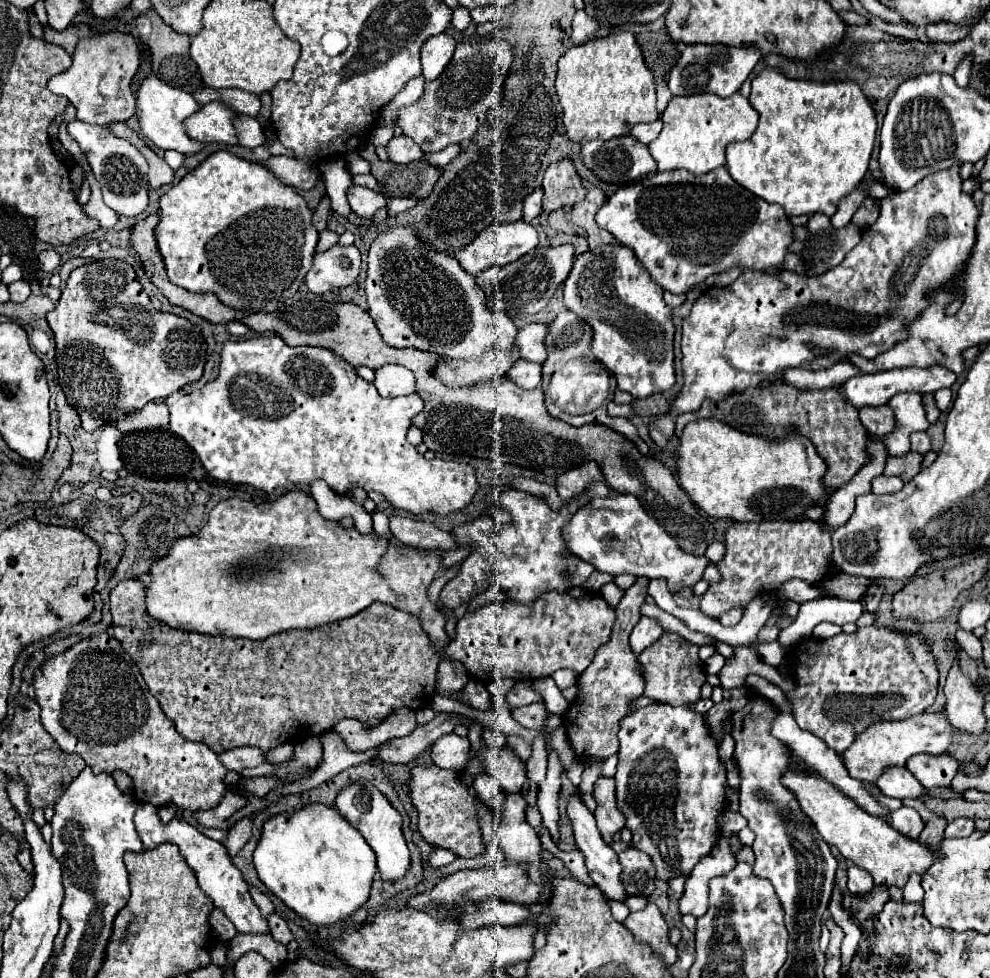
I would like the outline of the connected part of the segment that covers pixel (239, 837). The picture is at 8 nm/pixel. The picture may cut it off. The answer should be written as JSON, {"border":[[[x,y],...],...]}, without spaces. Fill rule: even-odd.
{"border":[[[252,817],[238,821],[238,823],[228,831],[226,839],[222,841],[226,853],[228,853],[230,857],[234,857],[234,855],[246,845],[246,841],[250,839],[250,833],[252,833]]]}

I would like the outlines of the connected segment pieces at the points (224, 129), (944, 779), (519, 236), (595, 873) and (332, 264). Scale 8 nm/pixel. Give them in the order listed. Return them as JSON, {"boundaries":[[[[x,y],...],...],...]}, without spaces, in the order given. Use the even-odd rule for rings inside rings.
{"boundaries":[[[[220,101],[206,103],[192,115],[192,119],[186,121],[186,133],[202,143],[218,141],[226,145],[238,145],[240,141],[236,135],[234,119],[236,111],[228,105],[222,105]]],[[[949,753],[940,755],[918,754],[914,759],[910,759],[908,771],[910,771],[926,789],[932,789],[932,787],[950,787],[950,781],[952,781],[954,775],[958,773],[958,761]]],[[[524,219],[512,221],[512,223],[492,223],[486,229],[482,229],[466,247],[456,251],[454,257],[462,265],[464,271],[468,271],[470,275],[478,275],[478,271],[486,267],[506,265],[520,259],[524,253],[532,251],[536,245],[538,245],[538,231]]],[[[572,799],[568,803],[568,809],[566,809],[570,821],[572,821],[572,827],[574,827],[574,837],[576,837],[576,847],[584,853],[586,857],[586,867],[588,867],[588,875],[592,877],[594,883],[598,883],[602,887],[602,891],[606,891],[606,895],[610,895],[612,901],[624,901],[628,897],[626,893],[626,887],[622,883],[622,865],[618,861],[618,853],[608,847],[602,839],[602,835],[598,835],[598,827],[594,823],[594,815],[586,809],[586,805],[580,801],[580,799]]],[[[332,245],[324,253],[316,253],[306,285],[312,293],[322,295],[332,289],[348,287],[356,281],[360,269],[360,251],[356,245]]]]}

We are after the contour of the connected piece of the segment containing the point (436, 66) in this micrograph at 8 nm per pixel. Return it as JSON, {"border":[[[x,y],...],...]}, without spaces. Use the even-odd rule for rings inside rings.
{"border":[[[448,33],[434,35],[422,45],[420,63],[422,63],[422,73],[424,73],[426,81],[436,79],[442,73],[442,69],[446,67],[446,63],[450,61],[450,57],[454,53],[454,47],[456,47],[456,41]]]}

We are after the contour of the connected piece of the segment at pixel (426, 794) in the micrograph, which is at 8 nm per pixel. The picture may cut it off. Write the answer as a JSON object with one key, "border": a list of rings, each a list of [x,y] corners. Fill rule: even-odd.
{"border":[[[416,765],[408,785],[412,805],[418,811],[418,833],[426,839],[426,843],[448,849],[458,857],[478,857],[486,853],[480,819],[476,813],[478,795],[470,795],[462,775],[456,775],[454,769],[440,769],[438,765]]]}

